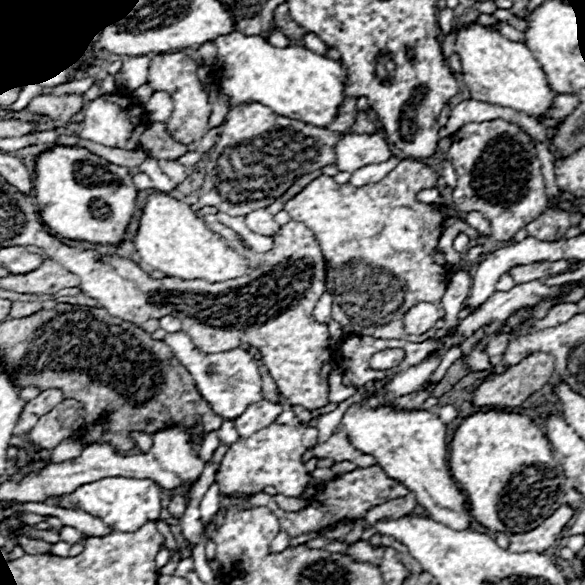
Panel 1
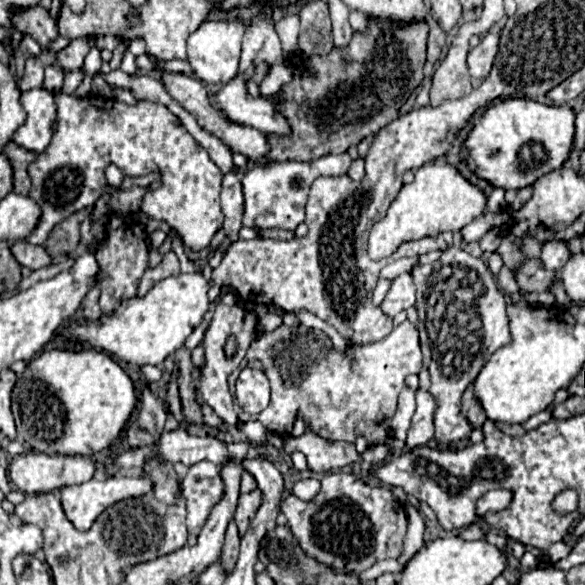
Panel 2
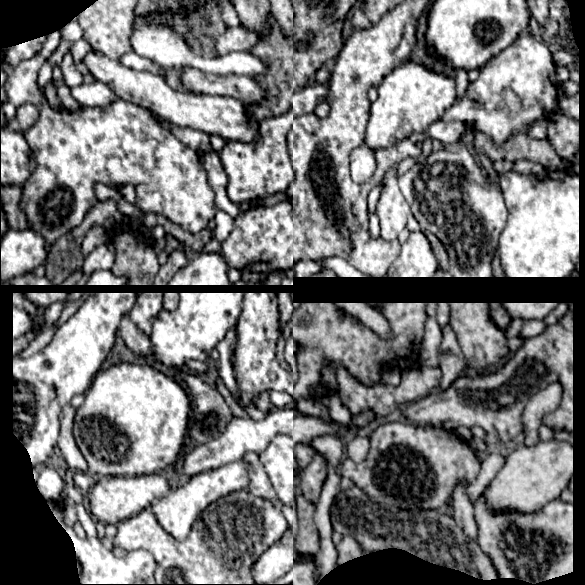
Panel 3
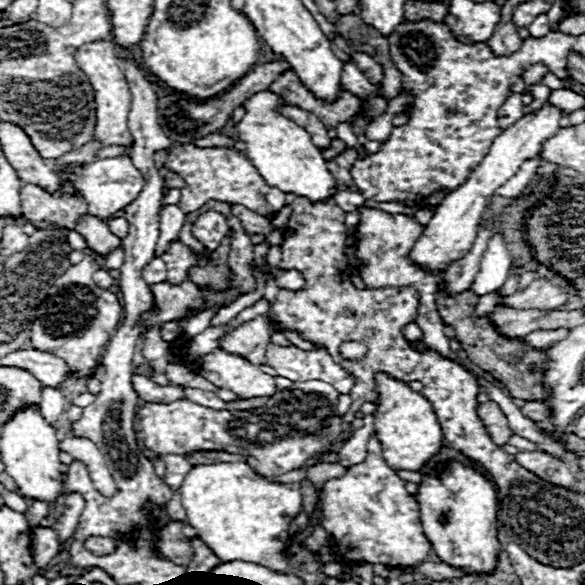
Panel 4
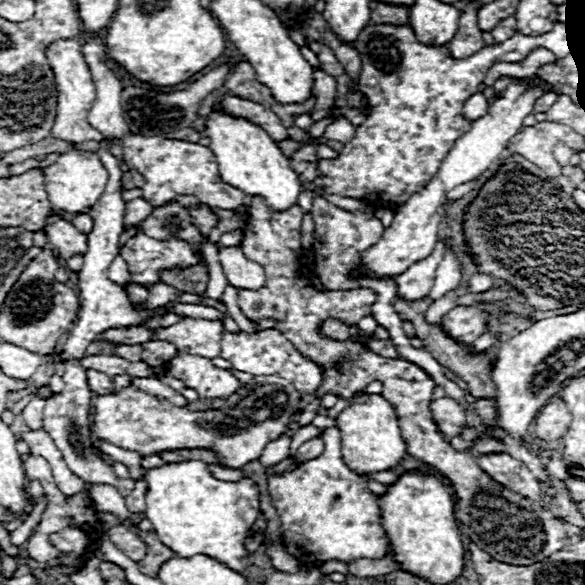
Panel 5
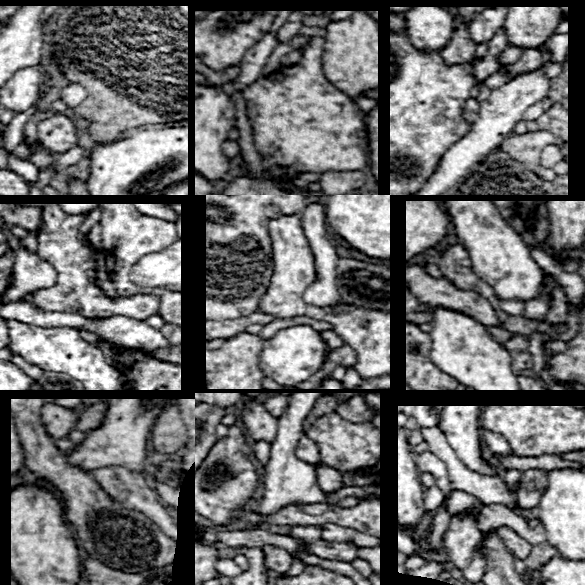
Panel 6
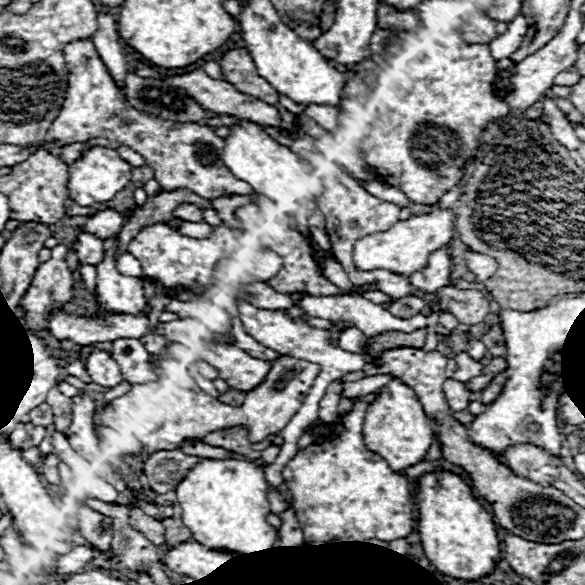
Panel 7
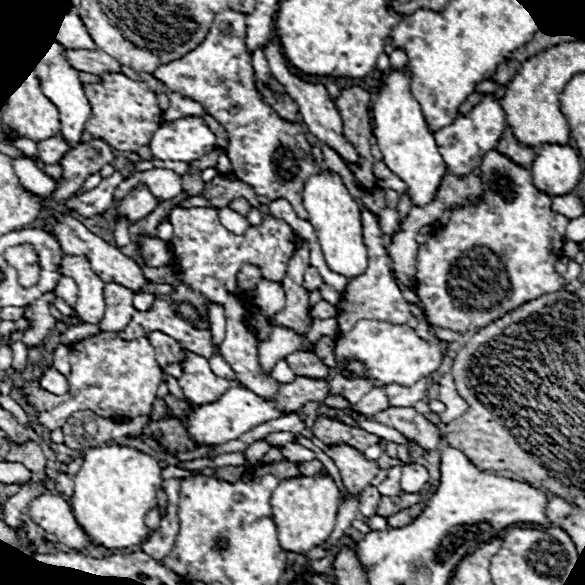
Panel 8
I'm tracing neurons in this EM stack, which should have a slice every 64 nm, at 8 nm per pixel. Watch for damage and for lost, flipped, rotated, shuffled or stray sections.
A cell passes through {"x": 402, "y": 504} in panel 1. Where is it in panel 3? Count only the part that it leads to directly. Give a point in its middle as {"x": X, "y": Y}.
{"x": 142, "y": 346}

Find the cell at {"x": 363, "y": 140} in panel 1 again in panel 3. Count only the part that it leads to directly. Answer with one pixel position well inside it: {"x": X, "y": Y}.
{"x": 452, "y": 364}

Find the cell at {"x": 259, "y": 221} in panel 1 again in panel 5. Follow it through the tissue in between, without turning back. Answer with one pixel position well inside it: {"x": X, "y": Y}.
{"x": 267, "y": 353}

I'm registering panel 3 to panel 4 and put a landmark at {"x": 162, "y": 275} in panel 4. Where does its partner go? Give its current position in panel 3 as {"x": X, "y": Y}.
{"x": 338, "y": 396}

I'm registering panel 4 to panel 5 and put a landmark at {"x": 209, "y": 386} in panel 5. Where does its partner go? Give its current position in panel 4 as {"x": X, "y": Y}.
{"x": 250, "y": 389}

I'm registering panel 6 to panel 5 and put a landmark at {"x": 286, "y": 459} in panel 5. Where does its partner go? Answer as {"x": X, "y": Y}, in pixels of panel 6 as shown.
{"x": 268, "y": 69}

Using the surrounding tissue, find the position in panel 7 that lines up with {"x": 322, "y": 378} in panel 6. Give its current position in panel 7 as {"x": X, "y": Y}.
{"x": 121, "y": 197}

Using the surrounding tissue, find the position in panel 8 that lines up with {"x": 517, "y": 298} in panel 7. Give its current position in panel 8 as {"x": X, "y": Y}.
{"x": 473, "y": 451}

